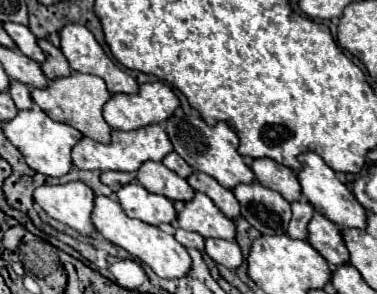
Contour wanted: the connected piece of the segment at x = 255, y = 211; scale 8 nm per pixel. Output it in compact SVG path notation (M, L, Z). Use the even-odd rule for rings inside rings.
M260 182L240 184L234 188L234 196L242 206L242 218L246 218L258 232L266 236L288 232L292 208L276 190L270 190Z

